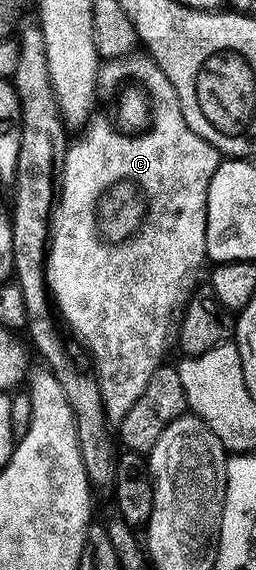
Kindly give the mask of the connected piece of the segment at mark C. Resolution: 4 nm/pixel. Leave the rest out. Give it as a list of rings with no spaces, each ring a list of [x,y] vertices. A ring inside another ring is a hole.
[[[144,55],[136,56],[108,59],[101,64],[96,74],[99,100],[106,103],[106,95],[110,95],[107,104],[118,111],[118,103],[122,103],[126,93],[114,91],[112,85],[126,73],[136,71],[136,75],[148,79],[156,103],[142,97],[146,120],[141,133],[123,133],[124,129],[120,127],[110,131],[110,127],[106,129],[106,119],[98,119],[96,111],[88,119],[84,131],[88,133],[69,144],[58,181],[58,200],[52,214],[46,262],[53,302],[63,324],[84,346],[94,366],[102,391],[104,414],[112,423],[119,423],[130,411],[155,370],[161,366],[170,337],[173,338],[176,331],[178,314],[190,290],[197,284],[196,272],[206,265],[208,192],[210,179],[214,179],[214,171],[222,160],[221,153],[197,133],[186,145],[166,141],[164,119],[174,119],[174,113],[178,113],[179,105],[174,105],[178,91],[174,91],[174,83],[166,79],[155,61]]]

